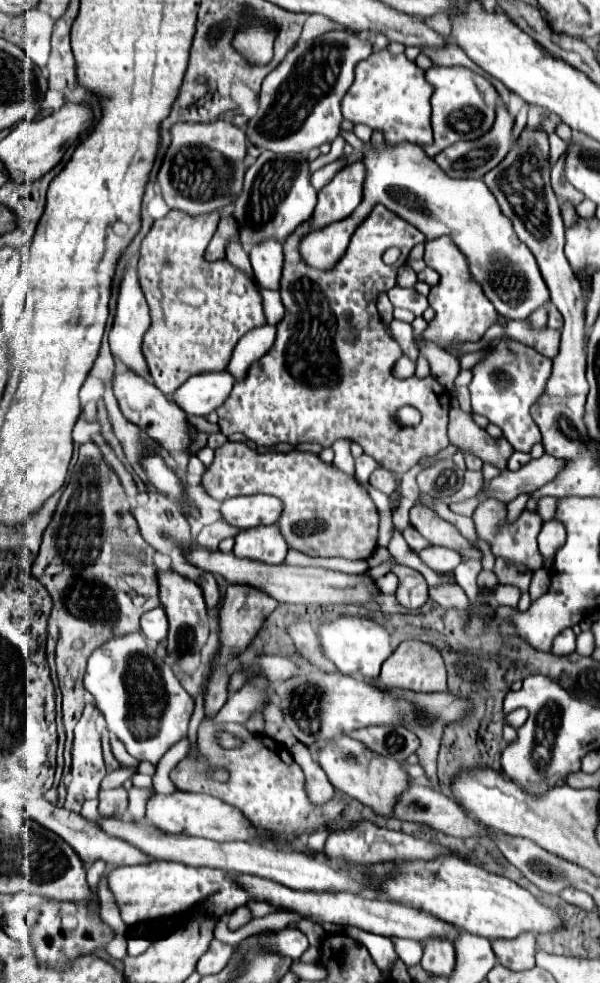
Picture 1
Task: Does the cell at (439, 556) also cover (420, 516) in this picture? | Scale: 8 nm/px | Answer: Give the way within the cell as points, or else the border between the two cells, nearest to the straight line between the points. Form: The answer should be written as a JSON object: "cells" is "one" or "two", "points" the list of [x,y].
{"cells":"two","points":[[429,544],[455,549],[456,551],[460,552],[460,555],[463,558]]}

